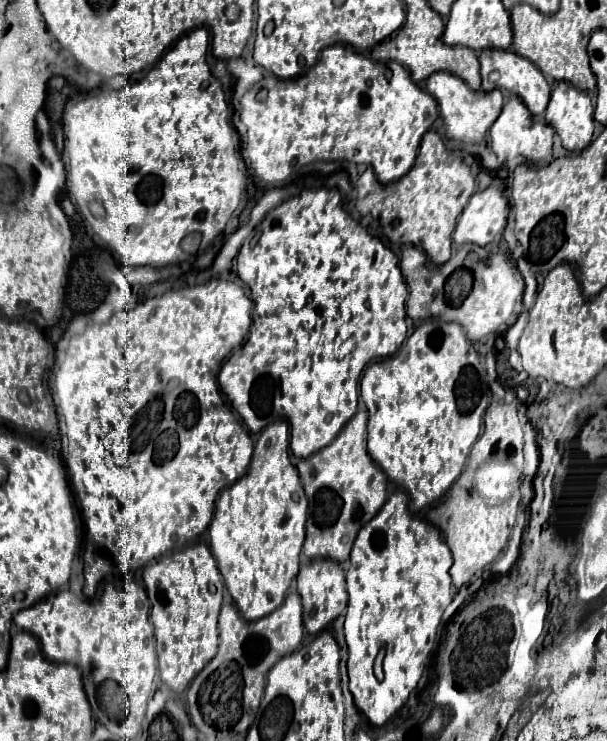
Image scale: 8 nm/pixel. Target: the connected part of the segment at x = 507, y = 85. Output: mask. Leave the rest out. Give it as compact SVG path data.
M484 49L480 53L480 75L482 75L482 89L490 91L494 87L506 89L518 97L522 97L522 101L526 103L526 107L530 109L530 113L534 117L540 117L548 105L550 99L550 85L548 79L544 77L544 73L526 57L510 51L510 49Z

